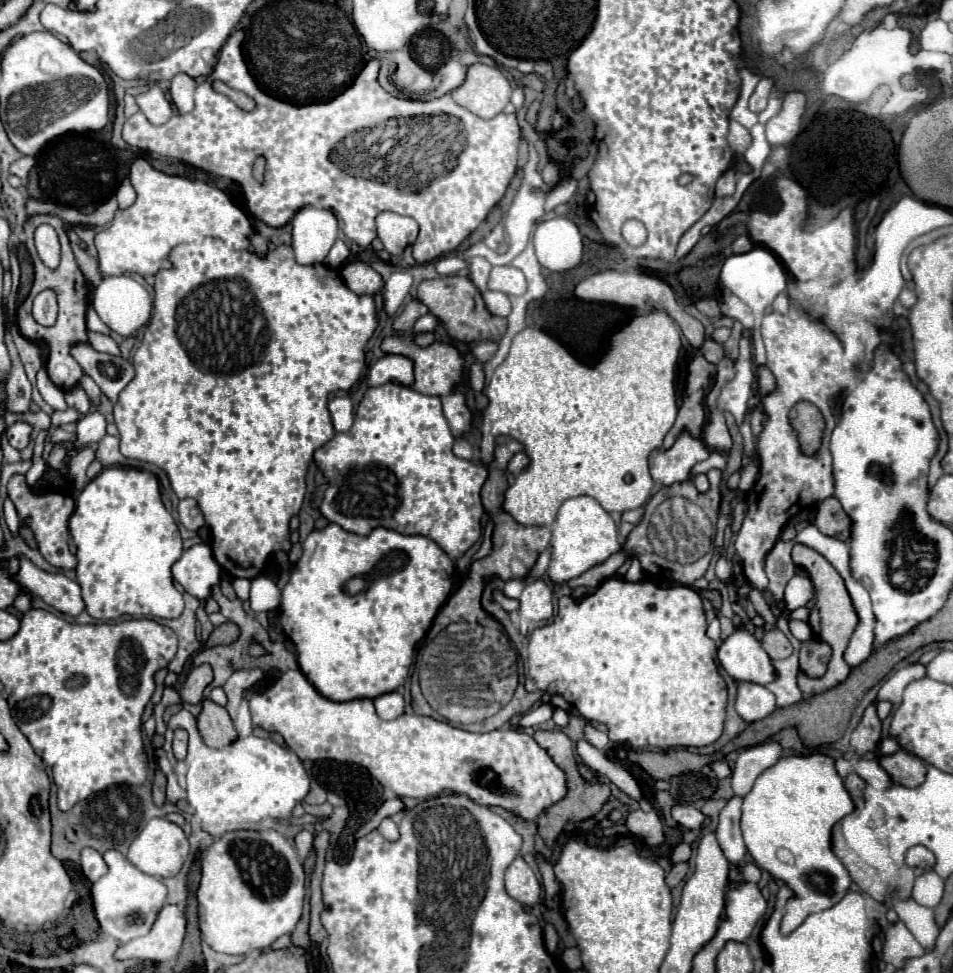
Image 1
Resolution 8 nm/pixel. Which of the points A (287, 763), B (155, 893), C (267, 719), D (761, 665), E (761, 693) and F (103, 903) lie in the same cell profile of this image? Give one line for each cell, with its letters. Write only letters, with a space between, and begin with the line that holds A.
A
B F
C
D
E

